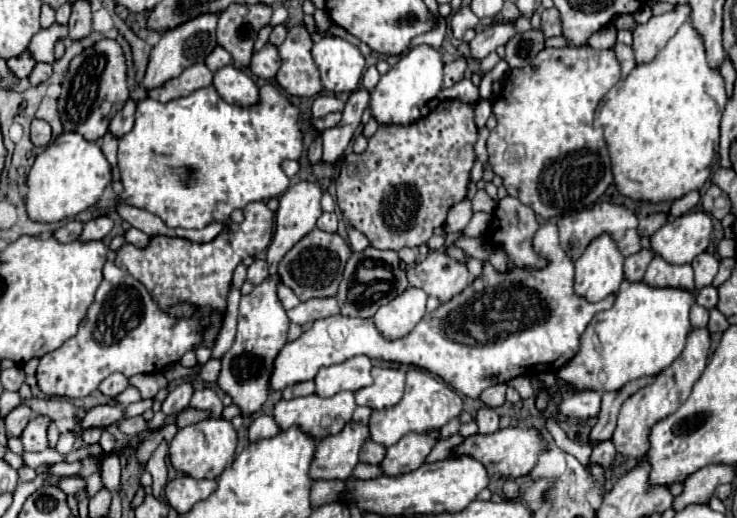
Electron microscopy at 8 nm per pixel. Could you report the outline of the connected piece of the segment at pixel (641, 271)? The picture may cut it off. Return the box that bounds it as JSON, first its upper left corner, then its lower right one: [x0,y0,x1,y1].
[625,249,653,281]

